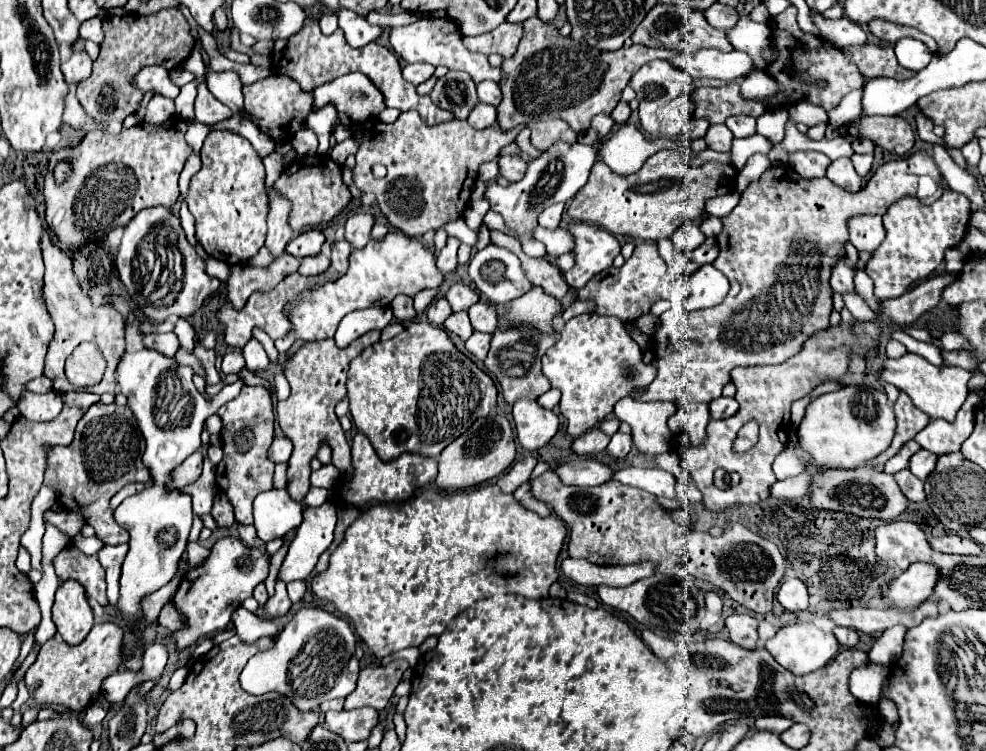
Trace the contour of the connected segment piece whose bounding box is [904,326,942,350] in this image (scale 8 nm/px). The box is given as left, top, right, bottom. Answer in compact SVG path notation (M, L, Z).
M910 326L910 328L905 328L904 330L905 330L905 332L907 332L907 334L912 336L913 338L924 341L924 342L933 343L939 349L942 350L942 345L939 342L939 340L932 339L931 336L929 335L928 331L926 331L924 329L920 329L920 328L916 329L913 326Z

